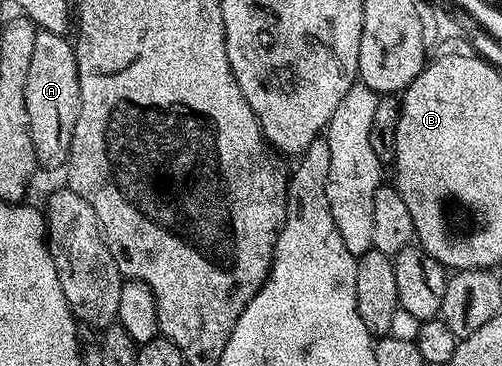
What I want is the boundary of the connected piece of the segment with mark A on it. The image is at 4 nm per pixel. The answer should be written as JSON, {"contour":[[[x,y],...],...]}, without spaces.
{"contour":[[[38,32],[36,49],[32,51],[32,66],[28,69],[28,85],[24,89],[24,105],[28,109],[32,149],[38,167],[61,168],[70,158],[72,133],[80,109],[76,49],[67,36]]]}

